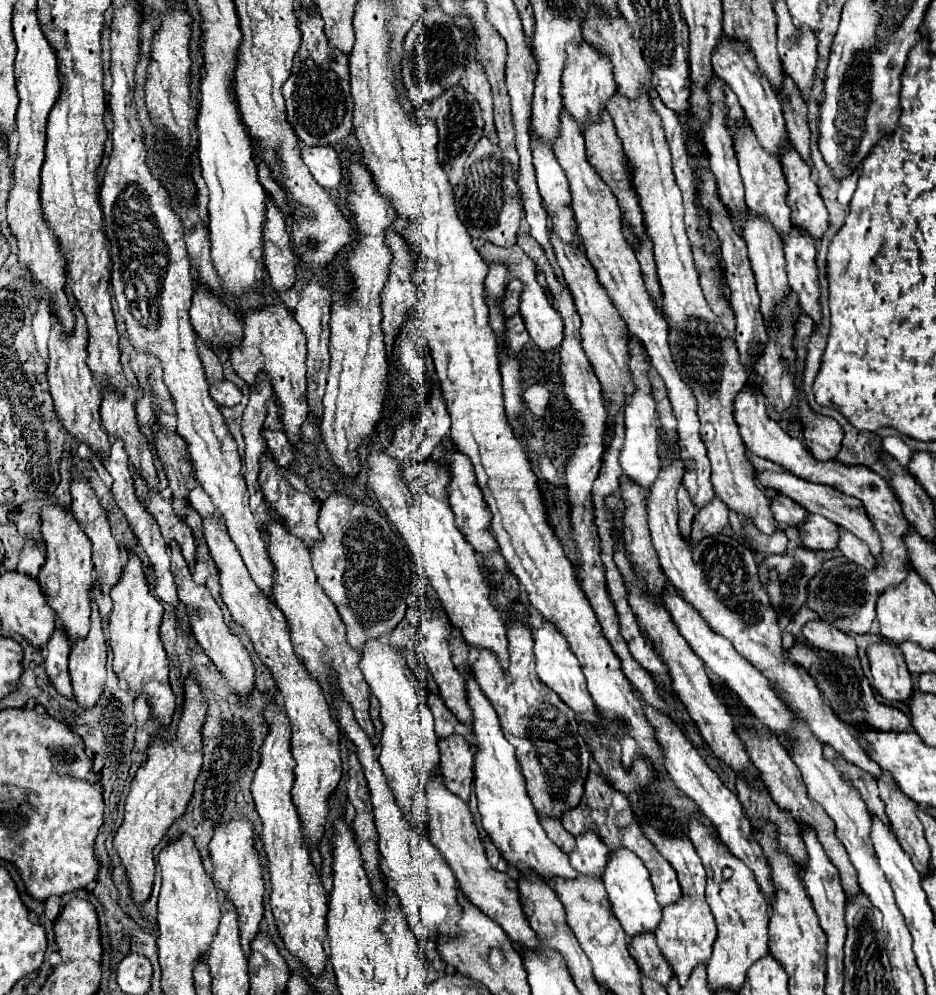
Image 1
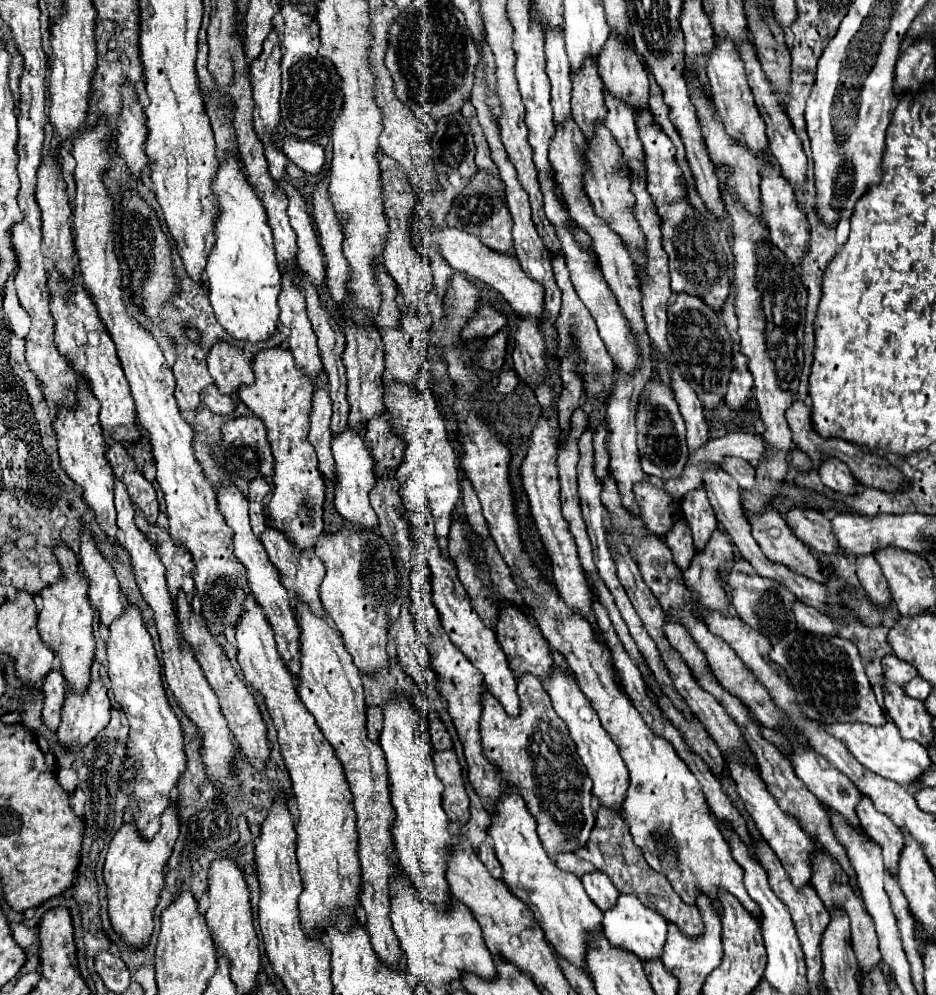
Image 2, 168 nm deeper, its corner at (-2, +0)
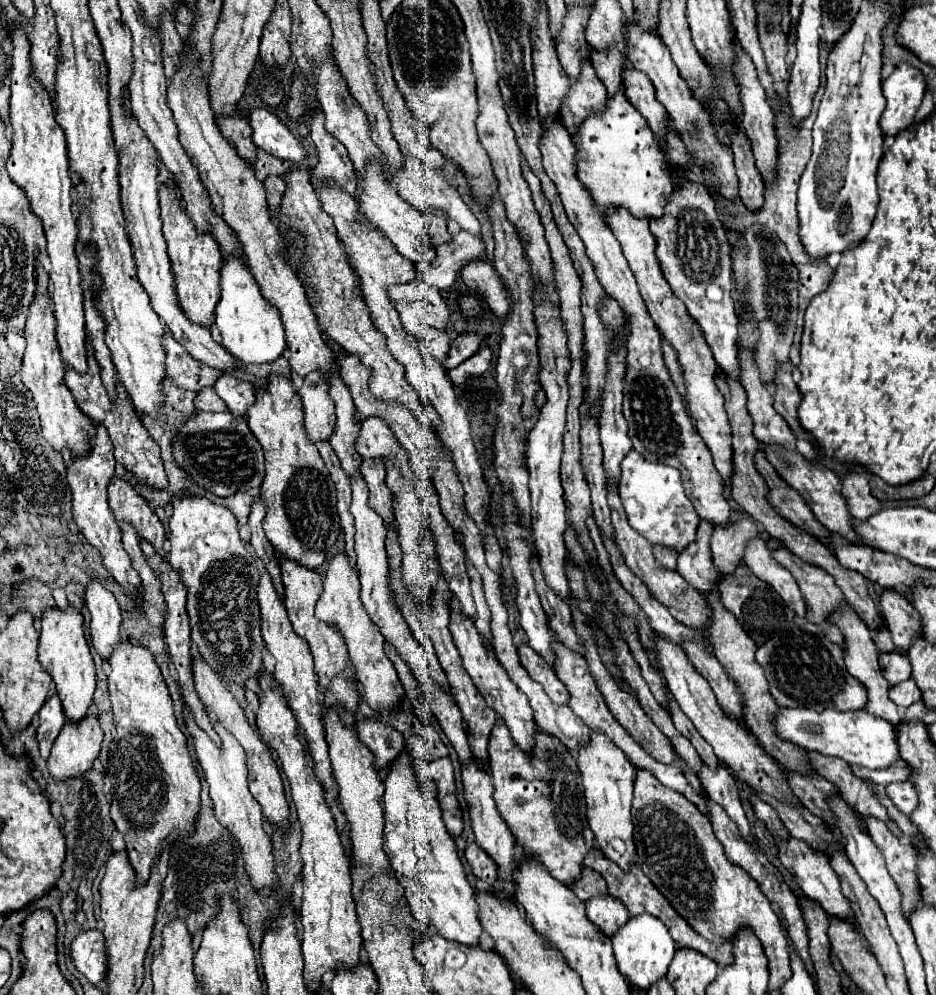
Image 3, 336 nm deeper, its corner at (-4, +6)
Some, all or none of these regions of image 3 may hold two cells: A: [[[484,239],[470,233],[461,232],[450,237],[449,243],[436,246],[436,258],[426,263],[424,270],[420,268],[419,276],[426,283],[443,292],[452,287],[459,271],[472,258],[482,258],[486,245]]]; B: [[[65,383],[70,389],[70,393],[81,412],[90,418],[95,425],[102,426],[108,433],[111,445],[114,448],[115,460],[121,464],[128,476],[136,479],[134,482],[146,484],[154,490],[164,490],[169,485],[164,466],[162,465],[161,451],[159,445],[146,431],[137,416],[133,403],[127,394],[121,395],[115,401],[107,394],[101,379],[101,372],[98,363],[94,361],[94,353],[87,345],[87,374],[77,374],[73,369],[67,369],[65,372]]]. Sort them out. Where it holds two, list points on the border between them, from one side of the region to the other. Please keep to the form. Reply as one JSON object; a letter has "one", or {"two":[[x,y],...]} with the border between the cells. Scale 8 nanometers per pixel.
{"A":"one","B":"one"}

